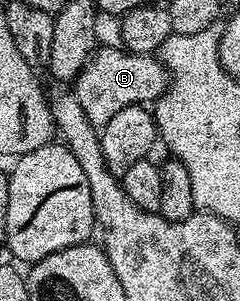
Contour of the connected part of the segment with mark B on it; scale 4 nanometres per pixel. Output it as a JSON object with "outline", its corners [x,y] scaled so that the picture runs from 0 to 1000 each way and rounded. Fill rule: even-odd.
{"outline":[[[508,156],[400,159],[363,193],[363,219],[304,272],[304,306],[354,365],[354,382],[404,422],[425,422],[504,369],[504,355],[642,342],[696,306],[704,246],[658,186],[621,176],[538,176]]]}

